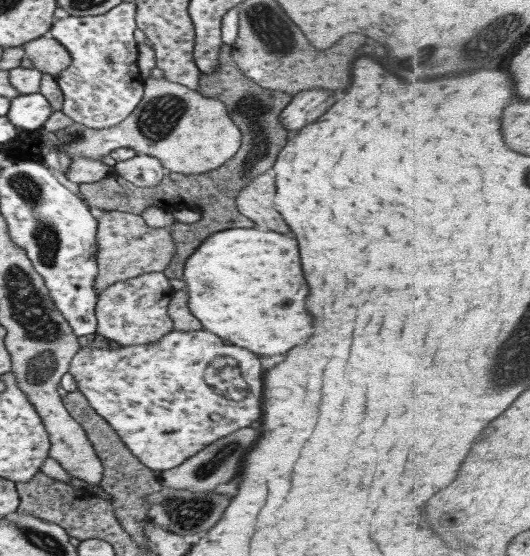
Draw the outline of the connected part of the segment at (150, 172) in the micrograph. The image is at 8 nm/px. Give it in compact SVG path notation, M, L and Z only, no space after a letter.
M136 154L127 161L117 162L113 169L119 177L137 187L155 187L168 172L159 159L143 154Z

